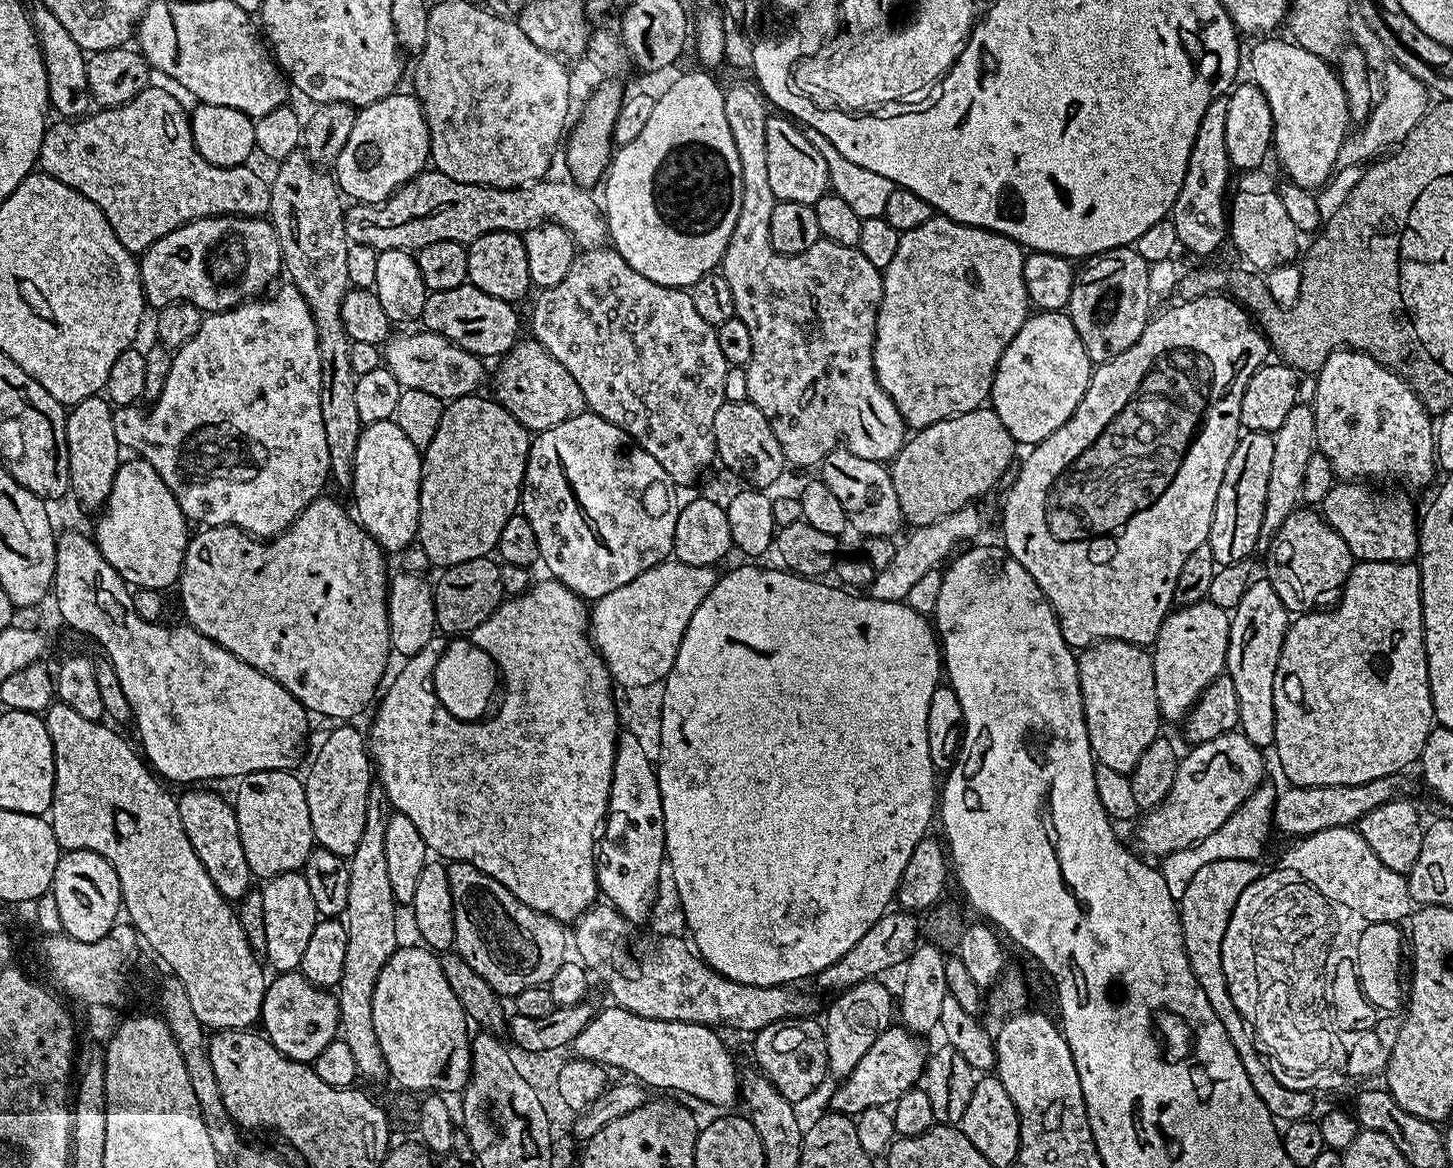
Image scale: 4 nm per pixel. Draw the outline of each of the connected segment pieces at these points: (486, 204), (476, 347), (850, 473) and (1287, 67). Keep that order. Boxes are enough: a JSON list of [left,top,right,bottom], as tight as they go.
[[344,170,608,253],[422,282,520,358],[818,448,902,537],[1251,38,1348,190]]

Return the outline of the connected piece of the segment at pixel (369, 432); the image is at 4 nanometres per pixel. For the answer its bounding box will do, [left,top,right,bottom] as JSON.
[350,420,422,554]

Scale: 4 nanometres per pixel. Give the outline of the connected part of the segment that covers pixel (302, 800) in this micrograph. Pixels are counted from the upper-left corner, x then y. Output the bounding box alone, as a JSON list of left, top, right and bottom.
[234,771,314,878]

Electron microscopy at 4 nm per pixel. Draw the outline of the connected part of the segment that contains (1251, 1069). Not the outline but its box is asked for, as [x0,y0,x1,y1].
[1178,858,1317,1122]

